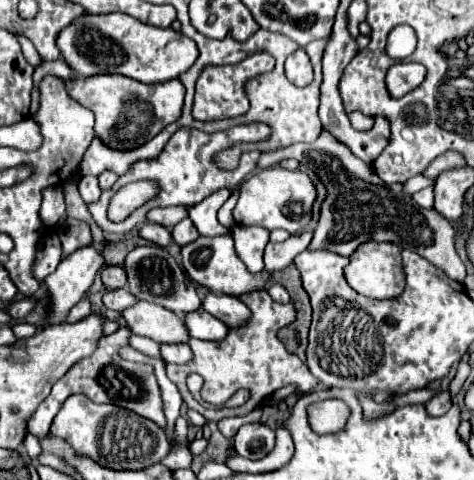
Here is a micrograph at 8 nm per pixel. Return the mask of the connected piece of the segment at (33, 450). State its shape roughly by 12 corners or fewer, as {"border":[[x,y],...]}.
{"border":[[24,436],[22,446],[30,454],[32,460],[42,452],[38,446],[38,438]]}

